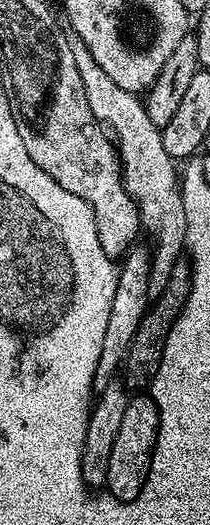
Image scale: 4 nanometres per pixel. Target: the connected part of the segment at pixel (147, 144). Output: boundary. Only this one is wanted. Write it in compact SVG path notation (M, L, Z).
M70 34L69 44L71 53L75 56L75 69L79 69L79 77L83 77L87 105L91 105L91 113L97 122L108 128L115 140L117 153L121 157L121 177L125 180L125 192L137 206L137 215L141 218L140 230L149 234L148 242L151 244L153 257L149 298L155 300L163 293L167 277L171 277L185 251L187 217L179 186L178 164L167 153L167 149L163 149L161 128L151 121L144 102L134 92L119 89L119 85L115 85L115 81L111 81L111 77L107 77L107 73L99 69L87 45L83 45L78 35Z

